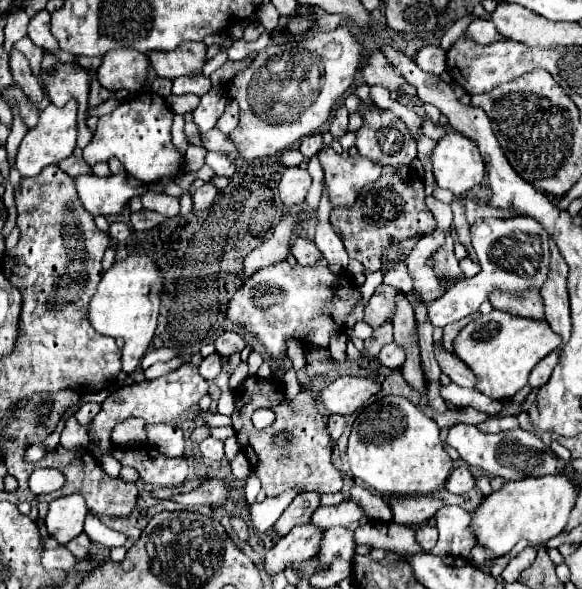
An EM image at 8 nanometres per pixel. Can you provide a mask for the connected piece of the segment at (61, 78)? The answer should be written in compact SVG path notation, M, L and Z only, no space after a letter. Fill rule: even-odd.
M51 52L43 54L41 62L41 82L45 84L47 96L51 104L65 106L71 98L79 102L79 138L77 146L83 150L87 142L91 142L93 132L85 124L85 110L87 110L87 98L89 98L89 72L83 70L77 64L63 64L59 58Z

